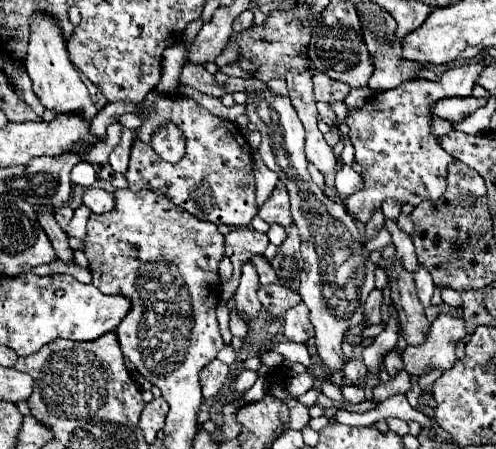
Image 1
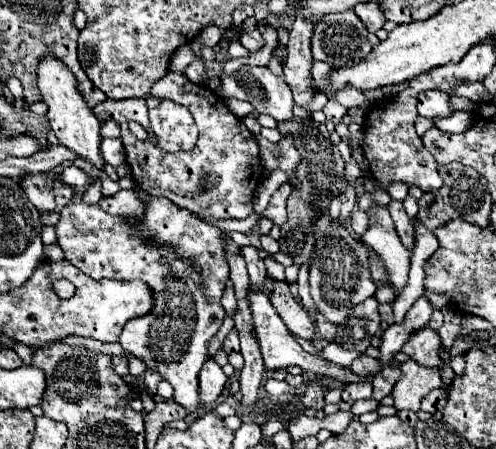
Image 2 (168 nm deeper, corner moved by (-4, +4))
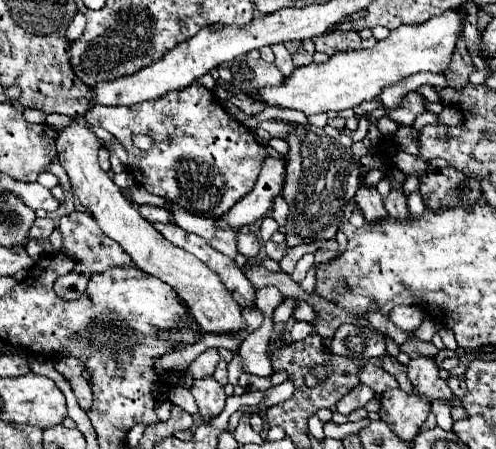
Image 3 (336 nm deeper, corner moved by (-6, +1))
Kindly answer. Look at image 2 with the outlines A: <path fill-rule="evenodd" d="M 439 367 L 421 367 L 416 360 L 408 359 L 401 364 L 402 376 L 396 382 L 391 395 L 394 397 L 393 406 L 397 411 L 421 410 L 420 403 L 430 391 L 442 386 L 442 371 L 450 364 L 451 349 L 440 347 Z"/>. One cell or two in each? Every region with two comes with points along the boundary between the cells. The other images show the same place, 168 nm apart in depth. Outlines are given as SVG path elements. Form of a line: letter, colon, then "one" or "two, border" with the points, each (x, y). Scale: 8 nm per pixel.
A: one

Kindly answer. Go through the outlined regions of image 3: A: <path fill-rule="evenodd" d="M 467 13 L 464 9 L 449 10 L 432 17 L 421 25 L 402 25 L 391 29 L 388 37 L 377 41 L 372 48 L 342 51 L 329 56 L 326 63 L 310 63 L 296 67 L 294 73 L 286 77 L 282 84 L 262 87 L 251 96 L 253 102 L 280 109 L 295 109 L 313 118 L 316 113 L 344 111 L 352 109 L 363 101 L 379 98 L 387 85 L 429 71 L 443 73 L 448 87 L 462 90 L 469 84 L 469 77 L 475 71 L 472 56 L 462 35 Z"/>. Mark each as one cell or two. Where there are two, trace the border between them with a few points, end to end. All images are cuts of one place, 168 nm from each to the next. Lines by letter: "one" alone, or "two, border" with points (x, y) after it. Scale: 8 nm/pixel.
A: two, border (461, 33), (455, 43), (448, 67), (442, 72)

